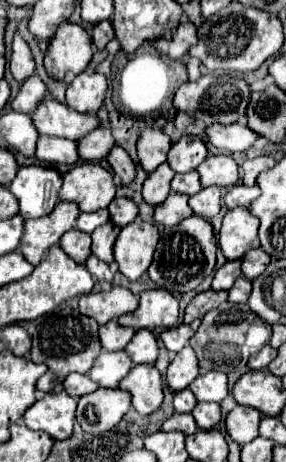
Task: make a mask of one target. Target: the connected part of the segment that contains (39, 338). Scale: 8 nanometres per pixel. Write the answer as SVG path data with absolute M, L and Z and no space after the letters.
M71 298L63 304L59 304L51 314L43 316L41 320L33 320L29 324L23 324L31 338L33 338L33 348L31 348L31 360L33 362L43 362L47 364L47 372L39 378L37 388L43 392L51 392L55 390L59 384L63 384L63 380L71 374L71 372L79 372L79 374L87 374L95 362L95 358L101 352L101 342L97 336L99 324L89 318L83 316L77 310L77 298Z

